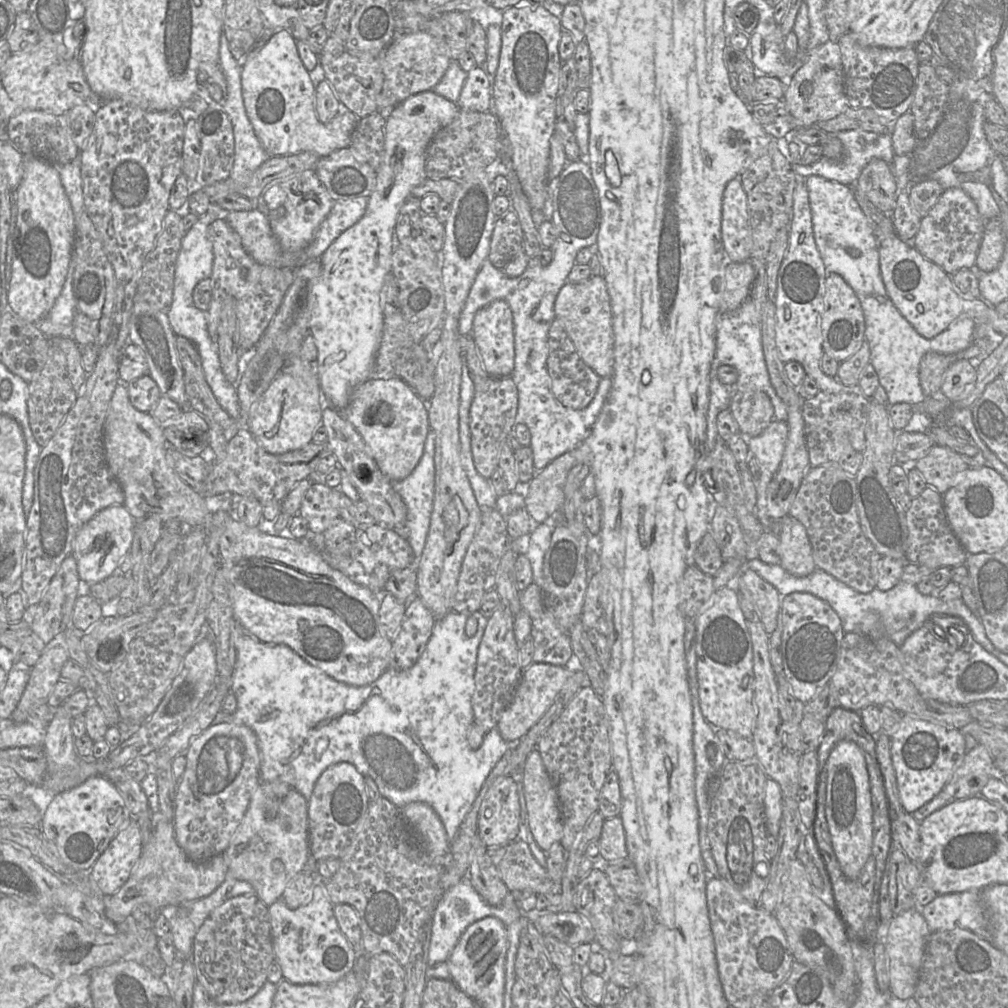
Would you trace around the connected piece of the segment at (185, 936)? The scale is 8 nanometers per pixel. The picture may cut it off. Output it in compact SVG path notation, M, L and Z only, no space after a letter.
M228 872L221 885L210 895L196 901L182 902L178 907L163 908L159 913L167 918L170 926L170 931L165 936L158 938L157 948L166 966L172 966L175 959L175 950L177 952L177 957L181 957L183 960L192 960L194 937L205 919L214 909L233 897L241 895L250 896L254 894L255 890L251 884L232 877Z

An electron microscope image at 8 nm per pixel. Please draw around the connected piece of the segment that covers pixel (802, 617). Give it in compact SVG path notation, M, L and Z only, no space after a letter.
M794 592L783 596L780 616L783 622L781 655L784 676L793 696L806 704L833 677L845 632L833 608L827 602L807 592Z

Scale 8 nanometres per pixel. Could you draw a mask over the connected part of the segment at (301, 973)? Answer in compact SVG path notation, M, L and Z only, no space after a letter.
M312 873L314 887L310 901L291 910L279 899L268 906L274 962L280 967L282 980L294 985L331 984L352 971L355 953L340 931L334 915L334 905L324 888L318 873Z

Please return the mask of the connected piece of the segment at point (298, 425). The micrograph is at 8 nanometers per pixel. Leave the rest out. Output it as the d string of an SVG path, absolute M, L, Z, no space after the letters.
M316 362L311 376L292 376L281 371L262 396L252 404L245 427L270 454L298 450L312 442L314 431L322 423L325 405L316 373Z

